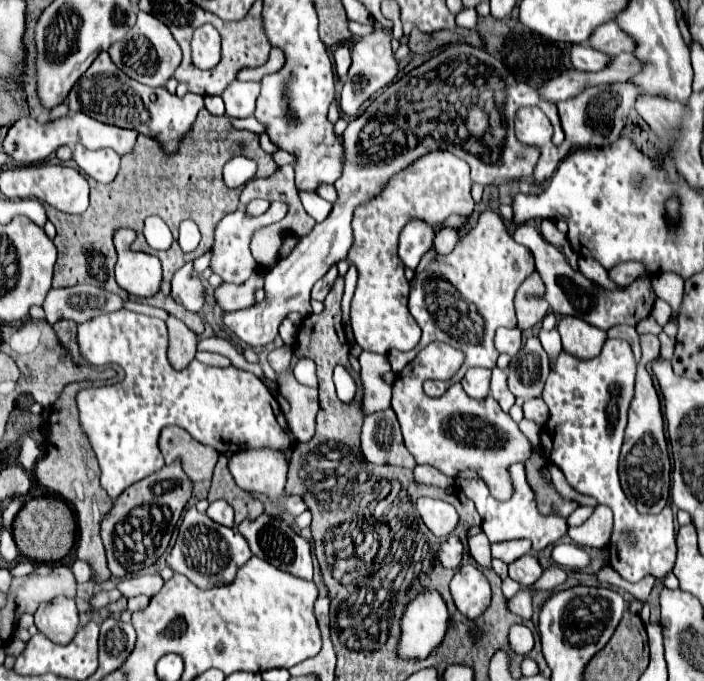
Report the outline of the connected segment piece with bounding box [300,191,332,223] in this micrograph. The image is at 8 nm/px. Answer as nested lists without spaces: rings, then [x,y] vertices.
[[[300,191],[300,201],[304,205],[304,209],[308,211],[308,215],[312,215],[318,223],[324,221],[324,217],[328,217],[328,213],[332,211],[332,203],[324,201],[320,195],[316,193],[308,193],[308,191]]]

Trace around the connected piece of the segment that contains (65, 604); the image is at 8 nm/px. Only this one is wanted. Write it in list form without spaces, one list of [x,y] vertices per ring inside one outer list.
[[[56,597],[54,601],[40,605],[34,619],[38,631],[58,645],[68,645],[78,633],[78,609],[74,599],[68,597]]]

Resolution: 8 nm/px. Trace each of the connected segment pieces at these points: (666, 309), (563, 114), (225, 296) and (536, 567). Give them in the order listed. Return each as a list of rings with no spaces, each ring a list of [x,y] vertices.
[[[658,299],[652,307],[652,317],[658,321],[658,325],[666,325],[672,319],[672,307],[666,301]]]
[[[610,83],[610,85],[596,85],[592,89],[584,89],[580,97],[570,97],[568,101],[558,103],[558,113],[562,121],[562,129],[566,133],[566,139],[560,147],[548,147],[544,153],[540,153],[538,165],[534,169],[534,177],[538,183],[544,183],[558,167],[558,163],[572,151],[572,149],[586,149],[586,147],[604,147],[614,143],[620,137],[620,131],[626,125],[628,113],[634,107],[636,97],[644,93],[634,83]]]
[[[260,273],[252,275],[246,283],[242,285],[230,285],[230,283],[224,283],[222,287],[218,287],[214,291],[214,297],[218,301],[218,305],[224,309],[224,311],[240,311],[240,309],[248,309],[252,305],[256,305],[258,301],[254,299],[254,293],[256,289],[260,289]]]
[[[524,555],[516,559],[514,563],[508,565],[508,571],[510,571],[510,577],[516,579],[522,587],[532,585],[542,575],[542,567],[534,555]]]

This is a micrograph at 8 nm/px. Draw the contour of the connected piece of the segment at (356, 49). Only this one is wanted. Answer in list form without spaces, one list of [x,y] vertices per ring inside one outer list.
[[[376,29],[374,35],[362,37],[360,41],[354,43],[351,59],[352,63],[349,72],[352,72],[352,79],[344,83],[342,101],[340,101],[340,111],[346,117],[356,117],[358,109],[362,107],[362,103],[368,101],[378,89],[390,85],[398,75],[398,61],[394,57],[392,47],[390,47],[390,37],[386,33],[382,33],[380,29]]]

